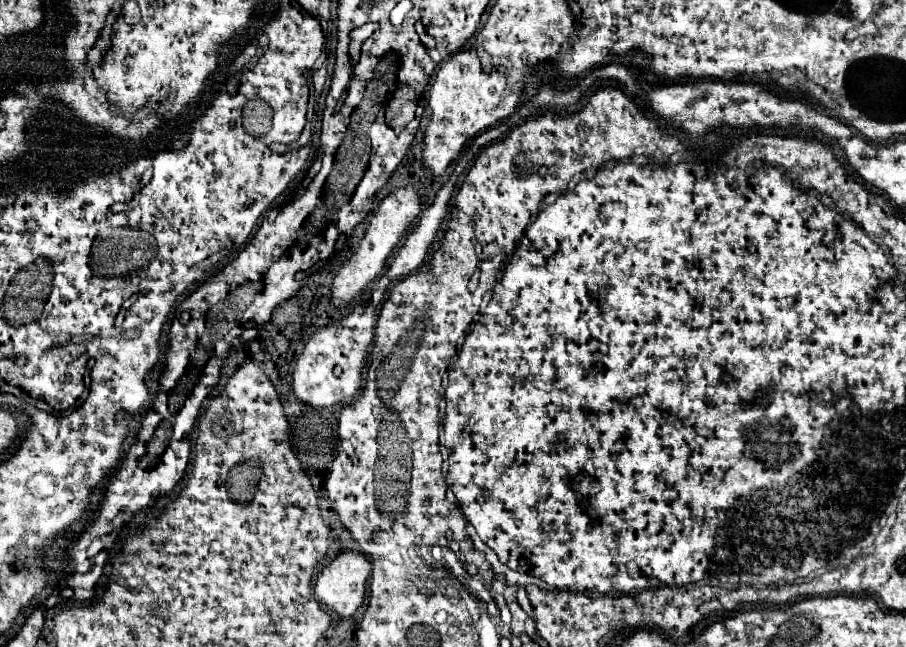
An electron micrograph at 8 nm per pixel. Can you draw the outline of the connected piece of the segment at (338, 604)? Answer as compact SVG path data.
M342 550L316 578L316 586L314 586L316 598L320 602L324 602L328 608L336 610L342 618L350 618L362 606L362 600L366 594L366 580L370 576L370 572L372 572L372 564L362 552Z

